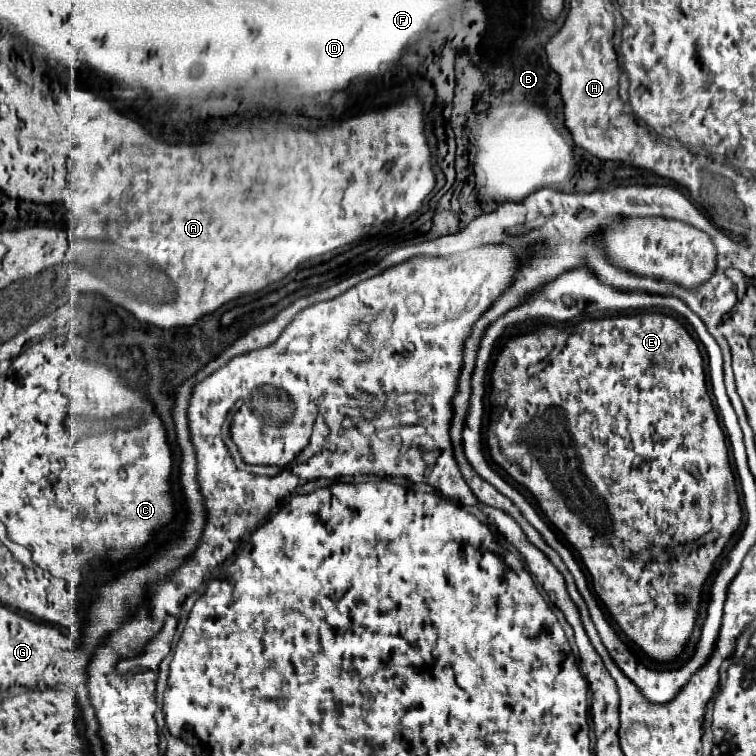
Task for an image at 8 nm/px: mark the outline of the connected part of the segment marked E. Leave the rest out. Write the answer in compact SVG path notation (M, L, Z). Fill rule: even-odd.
M650 311L622 315L622 317L580 321L572 329L560 329L554 325L538 325L530 333L522 333L522 335L504 339L500 353L496 355L496 363L490 371L490 395L494 397L494 401L490 401L492 417L486 427L486 445L488 445L488 453L490 453L492 461L498 467L502 467L516 483L520 483L534 495L542 513L566 537L566 541L578 551L582 563L586 565L586 569L592 577L594 593L604 603L610 617L622 629L626 638L630 639L634 645L638 645L646 653L646 657L654 663L676 661L684 653L684 649L692 637L692 631L694 631L694 625L698 619L702 587L704 587L708 575L712 573L714 563L720 557L720 553L724 551L726 543L742 525L742 507L738 501L734 475L732 475L730 461L728 461L726 437L724 437L724 431L720 429L716 411L708 397L706 377L704 377L704 359L700 355L696 341L690 337L686 327L680 321L676 321L674 317L664 315L664 313L650 313ZM636 455L642 455L642 459L644 459L640 463L640 467L632 467L632 459ZM710 531L714 531L718 535L718 539L714 543L700 545L696 552L685 553L677 559L672 558L668 564L660 564L655 558L646 564L643 564L641 560L636 563L636 559L634 559L634 555L642 555L642 551L670 547L670 543L698 543L700 537ZM620 555L630 555L630 559L622 561Z

